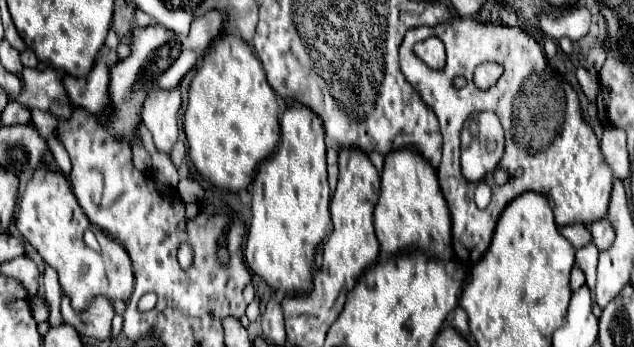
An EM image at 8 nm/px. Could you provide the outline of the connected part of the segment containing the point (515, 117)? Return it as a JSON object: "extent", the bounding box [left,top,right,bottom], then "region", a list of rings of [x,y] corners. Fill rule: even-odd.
{"extent":[400,17,614,267],"region":[[[454,17],[434,27],[414,27],[400,43],[400,69],[440,123],[442,161],[438,165],[438,181],[452,217],[454,255],[458,255],[456,259],[464,267],[474,267],[482,259],[502,209],[524,191],[536,191],[548,197],[558,227],[568,223],[590,225],[606,217],[614,181],[612,169],[602,157],[592,125],[582,117],[576,91],[570,85],[564,89],[564,85],[552,79],[544,51],[528,31],[490,23],[482,25],[470,17]],[[430,35],[440,37],[446,47],[446,63],[442,69],[430,69],[412,53],[414,43]],[[484,61],[496,61],[504,67],[498,83],[488,91],[480,91],[472,83],[476,63]],[[456,79],[464,79],[466,85],[458,87]],[[480,111],[492,111],[500,119],[506,139],[500,163],[504,169],[512,169],[512,179],[506,185],[491,184],[492,200],[486,209],[478,209],[474,203],[475,184],[466,181],[460,171],[460,129],[472,113]]]}

